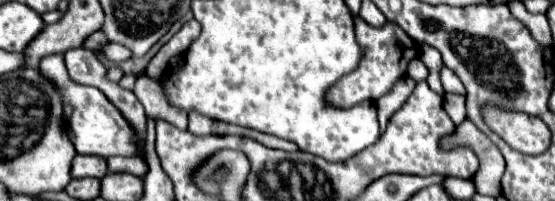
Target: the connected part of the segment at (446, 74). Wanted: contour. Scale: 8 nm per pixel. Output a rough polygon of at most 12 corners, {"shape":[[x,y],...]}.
{"shape":[[446,66],[440,68],[440,80],[446,92],[464,94],[464,86]]}

